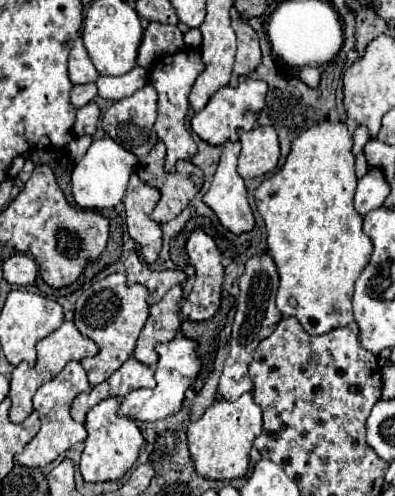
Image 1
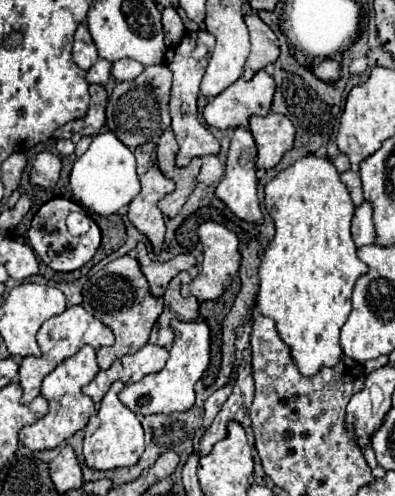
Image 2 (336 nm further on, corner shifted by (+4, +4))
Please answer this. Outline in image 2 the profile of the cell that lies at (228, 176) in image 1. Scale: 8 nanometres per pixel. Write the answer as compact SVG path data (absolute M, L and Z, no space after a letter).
M236 128L234 136L230 140L230 152L228 152L228 160L226 160L224 178L218 182L214 194L240 220L262 224L264 218L262 218L262 210L260 210L260 202L258 202L258 194L256 194L256 166L254 166L254 162L256 162L256 144L254 144L252 134L246 128Z

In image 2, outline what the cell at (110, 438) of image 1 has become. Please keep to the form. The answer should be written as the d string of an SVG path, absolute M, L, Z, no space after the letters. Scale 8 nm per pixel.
M122 382L112 384L104 400L100 402L100 410L96 416L92 416L86 424L86 436L84 436L84 462L88 468L94 470L112 470L112 468L122 468L122 466L134 466L138 458L144 452L144 430L136 414L126 408L120 400L118 394L122 390Z

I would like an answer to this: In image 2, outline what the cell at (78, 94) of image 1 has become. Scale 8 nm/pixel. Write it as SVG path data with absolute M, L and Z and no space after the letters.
M98 60L88 72L86 72L86 82L88 84L100 84L104 86L110 78L110 62L106 60Z

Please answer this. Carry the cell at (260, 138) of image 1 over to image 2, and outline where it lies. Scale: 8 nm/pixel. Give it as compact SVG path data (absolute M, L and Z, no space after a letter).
M270 112L268 116L252 116L250 132L258 146L256 168L274 168L286 150L294 144L294 128L292 122L282 116Z

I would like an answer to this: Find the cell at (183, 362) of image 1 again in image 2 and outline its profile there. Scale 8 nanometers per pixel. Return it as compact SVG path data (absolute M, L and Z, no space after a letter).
M172 320L174 344L170 348L170 358L166 366L156 372L144 376L136 384L126 384L120 392L120 402L128 406L134 414L172 414L190 410L194 404L194 384L204 374L210 362L210 330L206 322L180 322Z

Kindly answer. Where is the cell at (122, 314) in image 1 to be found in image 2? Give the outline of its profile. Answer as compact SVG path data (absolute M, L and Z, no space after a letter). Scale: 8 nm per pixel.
M122 256L114 262L110 262L108 266L104 266L102 270L98 270L86 282L82 296L84 296L82 308L90 314L96 314L100 318L100 322L106 324L116 336L116 342L110 348L100 348L96 352L100 370L108 370L112 366L112 362L120 356L138 352L148 342L150 330L164 308L162 298L154 298L150 294L148 282L146 282L144 274L140 272L138 260L132 256Z

